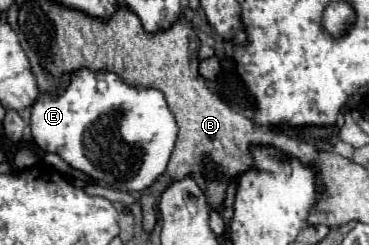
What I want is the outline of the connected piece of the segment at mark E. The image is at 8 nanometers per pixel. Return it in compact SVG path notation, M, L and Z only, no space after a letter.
M79 70L71 76L67 88L55 96L41 96L31 108L31 132L35 144L45 150L59 154L75 170L103 180L107 186L117 190L147 190L157 176L167 168L169 156L177 140L177 124L167 108L165 96L155 88L135 88L125 84L113 72Z

